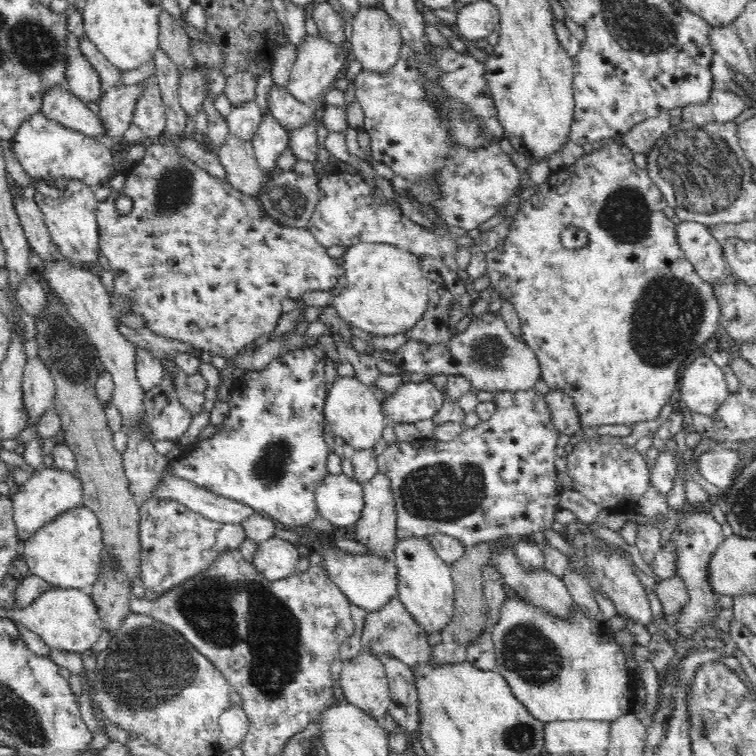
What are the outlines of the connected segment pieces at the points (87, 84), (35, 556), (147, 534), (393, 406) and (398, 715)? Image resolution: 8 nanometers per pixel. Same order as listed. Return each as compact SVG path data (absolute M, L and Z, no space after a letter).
M80 47L76 50L69 50L69 54L70 64L66 72L66 77L68 77L66 88L86 106L91 102L100 102L106 87L98 72L80 51Z
M84 506L68 509L25 542L24 559L31 575L59 589L91 589L104 573L103 530L97 514Z
M146 498L139 503L142 542L139 591L148 591L157 597L172 592L174 587L208 572L224 554L238 552L248 540L241 523L213 521L170 500Z
M412 379L387 400L385 414L400 423L432 419L445 398L445 391L438 390L431 379Z
M382 653L377 657L383 662L389 679L391 697L389 714L396 723L399 722L399 725L409 732L413 741L416 739L416 730L419 727L419 704L421 703L416 674L413 667L390 654Z

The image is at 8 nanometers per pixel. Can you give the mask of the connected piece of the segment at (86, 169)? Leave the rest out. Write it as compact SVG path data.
M38 110L22 122L13 137L13 150L26 174L39 180L66 179L79 180L93 191L117 173L114 169L112 148L100 143L96 137L87 136L82 132L64 127L55 118L48 118L44 111Z

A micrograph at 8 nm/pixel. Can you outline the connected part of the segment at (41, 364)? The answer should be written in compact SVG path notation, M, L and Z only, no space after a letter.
M39 353L28 357L23 370L24 402L30 415L30 424L19 436L19 442L24 444L35 438L36 426L33 423L46 412L53 410L56 396L54 375Z

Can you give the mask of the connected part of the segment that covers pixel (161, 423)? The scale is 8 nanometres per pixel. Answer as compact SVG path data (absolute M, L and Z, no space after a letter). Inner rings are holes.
M172 397L163 410L148 420L148 427L154 440L178 440L188 432L192 415L177 397Z

